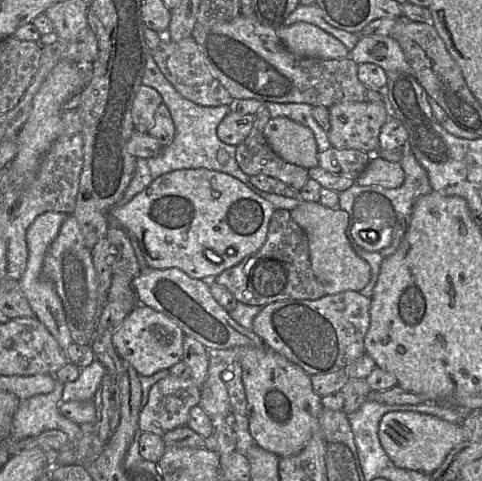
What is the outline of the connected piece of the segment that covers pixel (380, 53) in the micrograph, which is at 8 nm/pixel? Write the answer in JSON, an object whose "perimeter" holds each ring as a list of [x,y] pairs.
{"perimeter":[[[388,35],[360,36],[349,56],[358,65],[373,63],[386,72],[398,71],[413,75],[399,43]]]}

